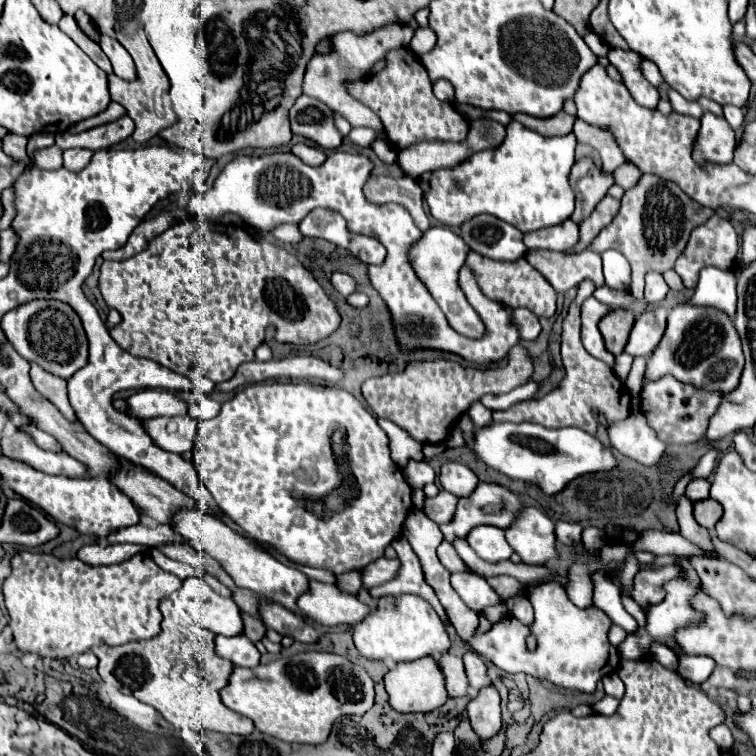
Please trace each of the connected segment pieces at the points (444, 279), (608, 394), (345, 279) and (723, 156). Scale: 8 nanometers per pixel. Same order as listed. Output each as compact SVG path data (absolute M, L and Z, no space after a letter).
M430 227L428 231L424 231L424 237L420 237L420 241L416 241L416 245L408 251L408 259L412 261L416 275L420 275L420 281L424 281L430 295L446 313L446 319L452 325L452 329L456 329L458 333L470 339L480 339L486 333L486 325L482 323L478 313L472 309L472 305L468 305L468 299L464 297L458 285L458 273L460 273L460 267L464 265L468 251L470 249L466 247L466 243L452 229Z
M582 281L578 285L578 295L572 301L568 315L564 319L564 333L562 333L562 363L566 369L566 377L560 383L558 389L548 393L542 399L524 401L518 403L506 411L494 411L494 421L510 421L510 423L524 423L532 421L538 425L544 425L548 429L560 429L560 427L578 427L586 433L596 433L596 415L604 415L607 421L622 421L630 415L630 395L626 385L612 373L608 365L592 357L582 341L580 341L580 305L584 299L588 299L594 293L596 285L592 281Z
M336 271L330 279L330 283L334 285L334 289L342 295L342 297L348 297L356 291L356 279L350 277L348 273L342 273L342 271Z
M704 113L700 119L702 127L696 137L696 147L694 147L694 159L698 163L710 161L710 163L730 163L732 161L732 151L736 147L736 137L728 121L724 117L716 117L712 113Z

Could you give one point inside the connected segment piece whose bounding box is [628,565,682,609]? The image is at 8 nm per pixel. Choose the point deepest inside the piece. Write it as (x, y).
(648, 587)

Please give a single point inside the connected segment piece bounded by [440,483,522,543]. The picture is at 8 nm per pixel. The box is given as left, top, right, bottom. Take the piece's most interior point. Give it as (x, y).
(490, 504)

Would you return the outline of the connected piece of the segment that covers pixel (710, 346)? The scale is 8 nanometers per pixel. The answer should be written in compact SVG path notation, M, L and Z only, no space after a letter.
M688 301L676 303L668 315L666 333L648 359L648 369L644 375L646 381L664 377L666 373L674 375L682 383L690 383L698 389L730 393L740 383L740 373L744 369L740 335L732 319L720 309L708 309L700 305L688 305Z

